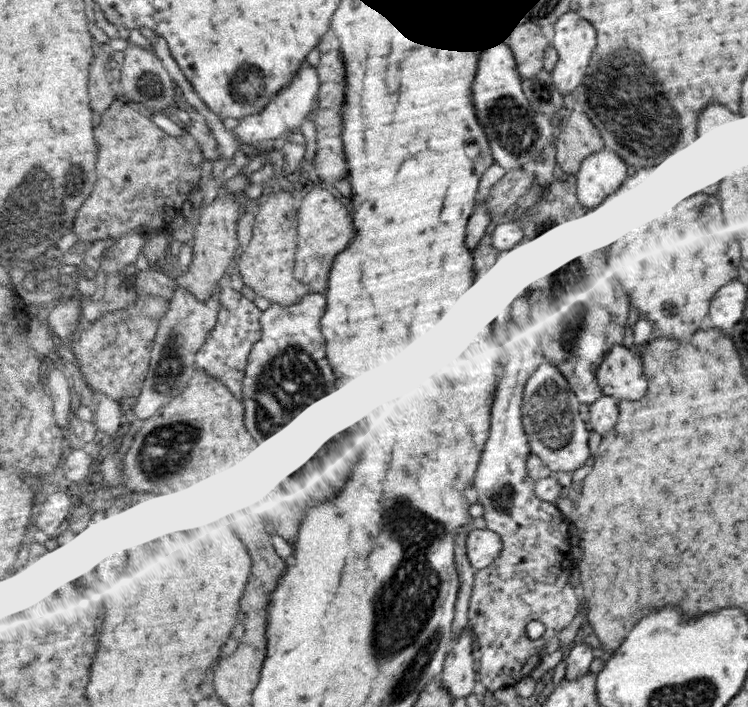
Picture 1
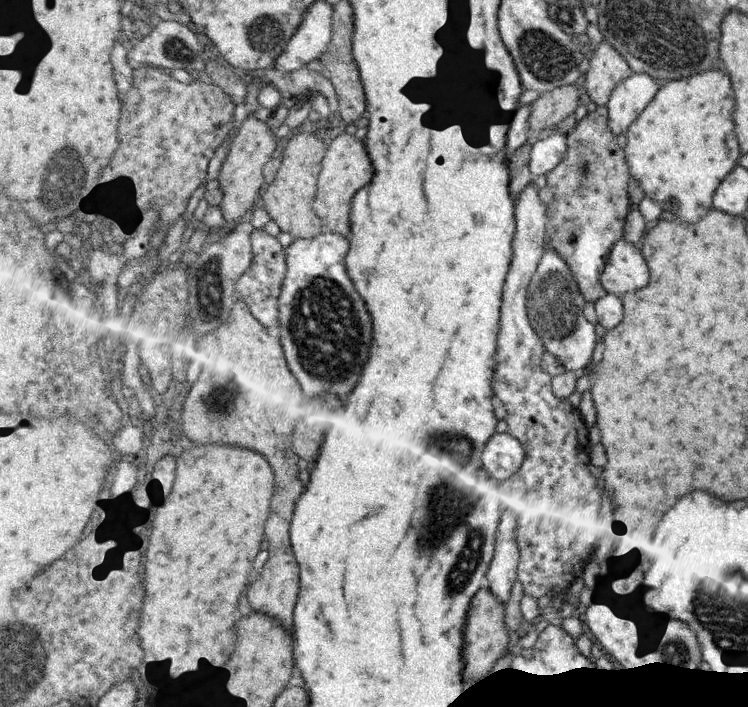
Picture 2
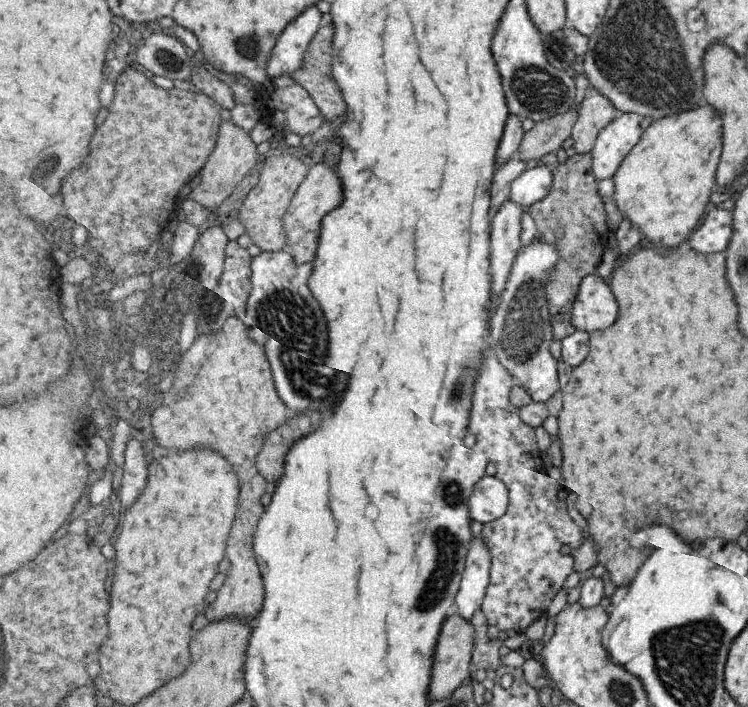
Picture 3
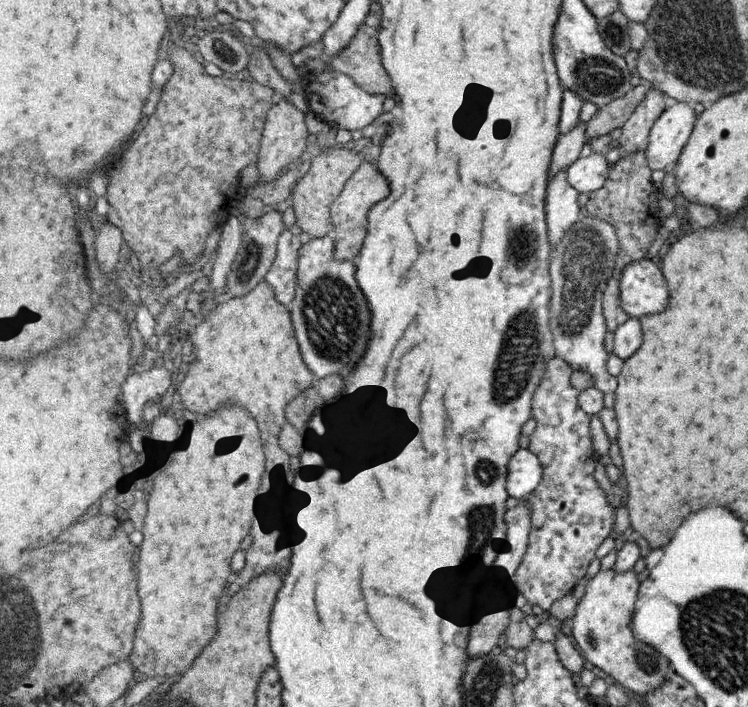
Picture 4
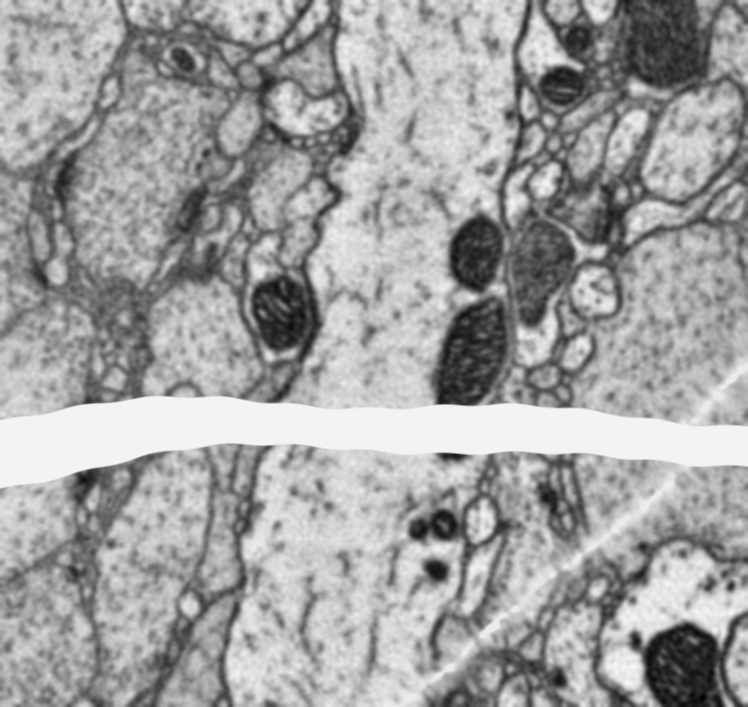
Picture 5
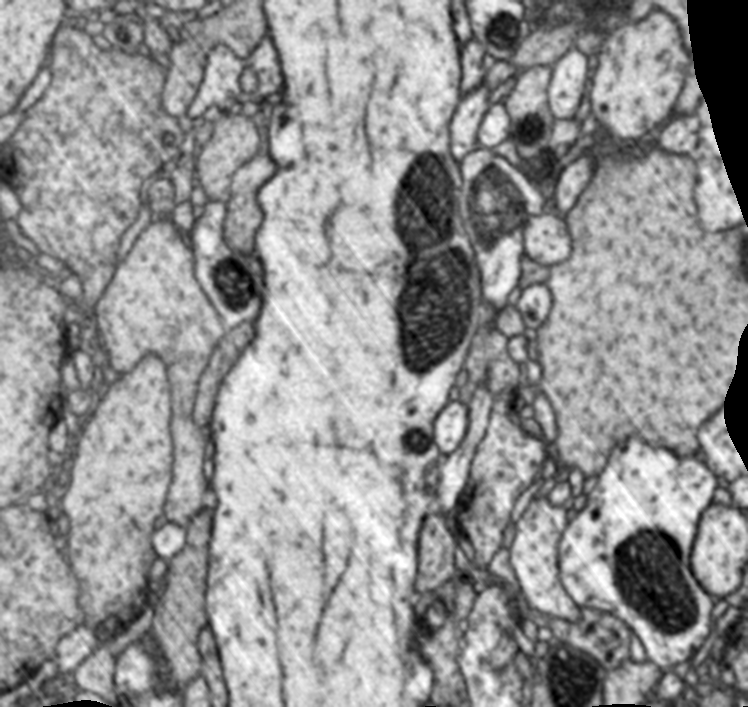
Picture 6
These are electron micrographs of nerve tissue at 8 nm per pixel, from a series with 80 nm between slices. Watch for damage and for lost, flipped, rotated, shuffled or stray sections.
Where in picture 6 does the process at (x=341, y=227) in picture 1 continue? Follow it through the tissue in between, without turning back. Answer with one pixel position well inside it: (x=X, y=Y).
(x=245, y=218)

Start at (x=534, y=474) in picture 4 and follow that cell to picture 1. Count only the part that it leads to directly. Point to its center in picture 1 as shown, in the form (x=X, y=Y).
(x=484, y=547)

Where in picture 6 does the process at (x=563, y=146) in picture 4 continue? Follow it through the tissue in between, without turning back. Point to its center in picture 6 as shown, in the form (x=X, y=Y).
(x=474, y=73)

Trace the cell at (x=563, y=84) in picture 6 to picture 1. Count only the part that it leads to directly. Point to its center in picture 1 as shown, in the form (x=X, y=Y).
(x=601, y=175)

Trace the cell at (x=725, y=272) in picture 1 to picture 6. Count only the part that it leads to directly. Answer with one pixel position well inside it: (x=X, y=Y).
(x=641, y=68)

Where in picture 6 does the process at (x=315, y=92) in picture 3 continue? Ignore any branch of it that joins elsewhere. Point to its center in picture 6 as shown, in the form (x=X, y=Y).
(x=242, y=26)

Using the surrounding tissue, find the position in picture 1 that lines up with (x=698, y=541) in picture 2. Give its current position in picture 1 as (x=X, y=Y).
(x=670, y=644)

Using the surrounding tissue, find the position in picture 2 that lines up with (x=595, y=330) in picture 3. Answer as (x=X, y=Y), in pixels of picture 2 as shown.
(x=629, y=293)

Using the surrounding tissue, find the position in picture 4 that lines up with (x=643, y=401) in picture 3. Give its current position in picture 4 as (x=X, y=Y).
(x=696, y=387)

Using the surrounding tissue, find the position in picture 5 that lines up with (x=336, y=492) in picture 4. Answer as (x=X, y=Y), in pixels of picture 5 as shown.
(x=289, y=531)

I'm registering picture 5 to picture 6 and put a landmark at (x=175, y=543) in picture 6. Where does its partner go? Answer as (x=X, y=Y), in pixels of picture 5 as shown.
(x=199, y=606)

